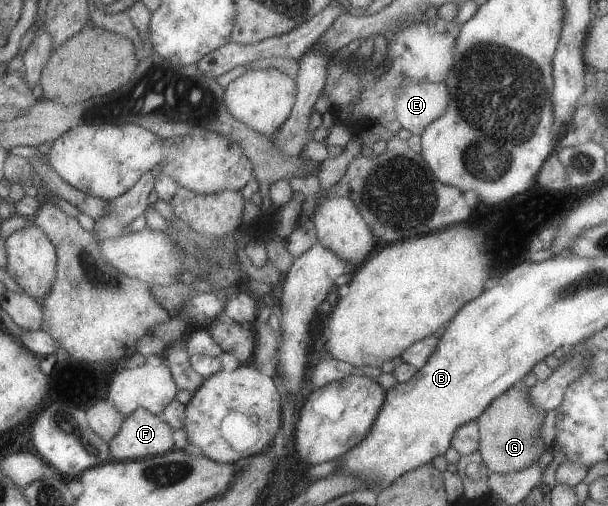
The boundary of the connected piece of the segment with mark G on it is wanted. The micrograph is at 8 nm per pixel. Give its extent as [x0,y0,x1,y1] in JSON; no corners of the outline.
[476,382,546,473]

